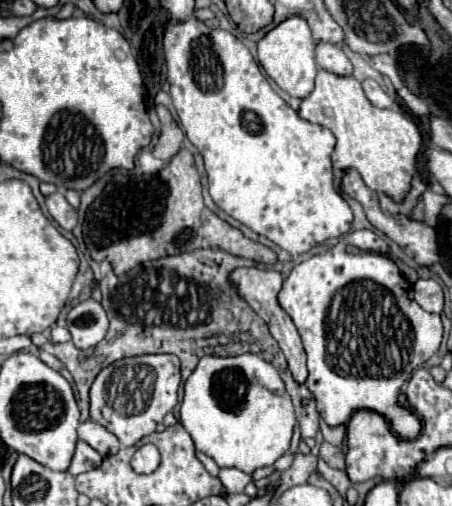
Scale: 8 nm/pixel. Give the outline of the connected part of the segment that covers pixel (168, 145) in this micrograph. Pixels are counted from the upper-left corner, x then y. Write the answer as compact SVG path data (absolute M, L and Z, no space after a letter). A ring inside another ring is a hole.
M157 106L157 116L161 122L161 134L153 148L153 156L161 160L171 160L181 148L183 130L179 128L179 124L173 120L171 112L165 106Z

